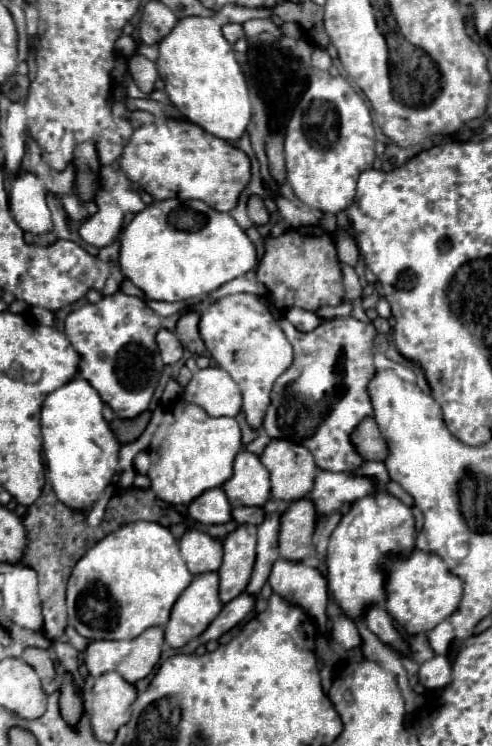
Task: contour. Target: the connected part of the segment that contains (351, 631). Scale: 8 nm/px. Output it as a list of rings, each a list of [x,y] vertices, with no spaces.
[[[338,606],[329,608],[329,618],[332,621],[333,641],[339,644],[343,650],[355,650],[361,646],[361,636],[353,624],[353,620],[347,620]]]

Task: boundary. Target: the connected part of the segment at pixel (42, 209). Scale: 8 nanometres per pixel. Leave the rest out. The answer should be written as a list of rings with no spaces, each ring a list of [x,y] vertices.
[[[19,172],[11,182],[9,194],[11,194],[11,216],[17,222],[17,226],[21,226],[23,232],[45,234],[51,230],[53,224],[51,224],[51,210],[47,206],[47,192],[31,172]]]

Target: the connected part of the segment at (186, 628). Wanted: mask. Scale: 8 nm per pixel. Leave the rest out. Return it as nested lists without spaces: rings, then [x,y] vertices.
[[[217,572],[195,576],[171,610],[171,620],[165,628],[165,642],[171,648],[185,646],[189,640],[201,636],[219,612]]]

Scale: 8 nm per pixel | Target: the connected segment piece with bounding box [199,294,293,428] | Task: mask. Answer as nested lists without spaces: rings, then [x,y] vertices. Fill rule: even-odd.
[[[253,294],[225,296],[201,312],[199,334],[217,366],[229,372],[229,376],[241,386],[243,412],[249,426],[261,428],[271,404],[273,384],[293,362],[291,342],[271,314],[271,304]]]

